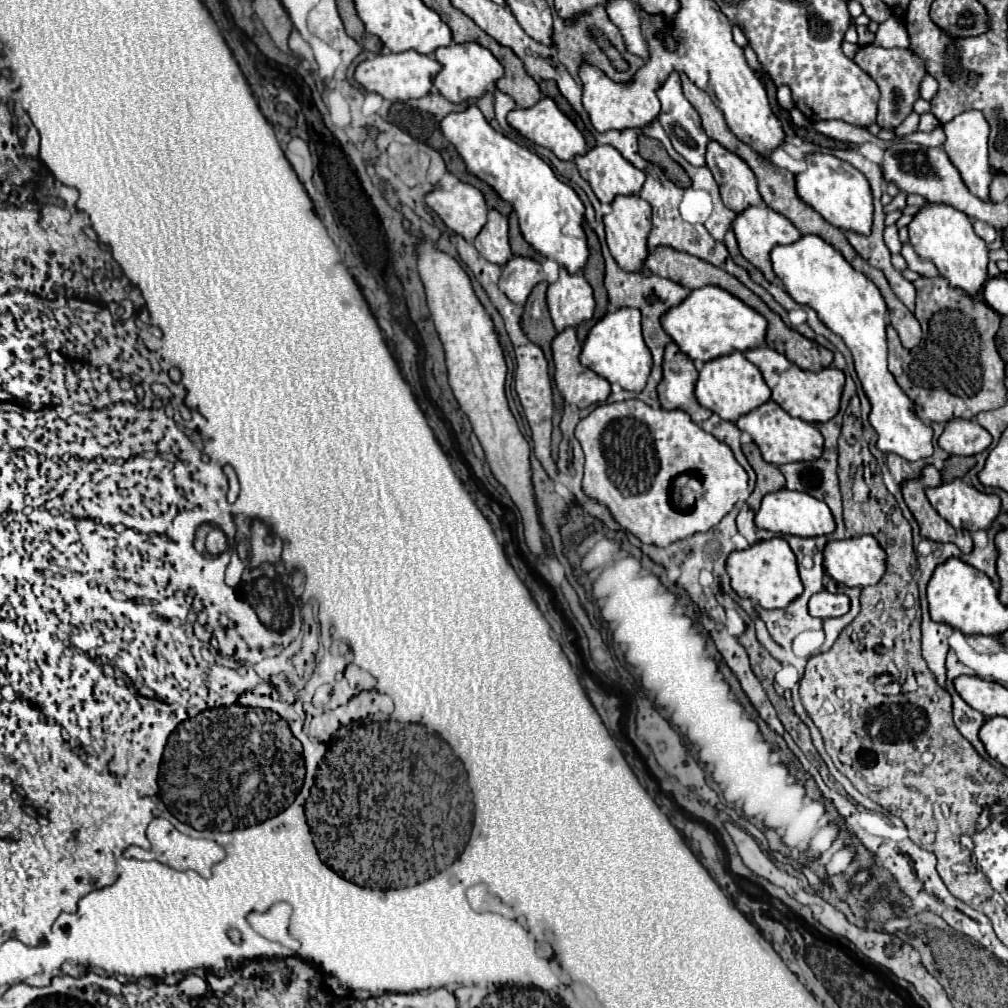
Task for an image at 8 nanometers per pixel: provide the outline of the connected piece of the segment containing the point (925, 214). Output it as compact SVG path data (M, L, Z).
M927 202L909 224L909 244L915 248L921 260L931 260L935 264L935 268L943 278L947 278L951 288L959 288L971 298L979 294L981 286L989 278L987 244L975 234L969 216L955 210L953 206L935 206Z

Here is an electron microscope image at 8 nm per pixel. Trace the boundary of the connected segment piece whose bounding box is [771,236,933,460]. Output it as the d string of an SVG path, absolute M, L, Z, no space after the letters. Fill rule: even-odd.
M803 236L799 242L795 242L791 246L775 246L775 250L771 252L771 262L775 266L775 274L779 274L779 280L785 284L791 298L803 306L813 308L817 312L819 320L829 330L839 334L843 338L843 342L847 344L847 348L851 350L857 376L863 384L863 390L865 390L869 402L871 402L869 422L879 434L877 448L881 452L899 454L905 460L929 458L933 454L933 428L927 426L921 418L917 418L913 400L899 388L893 374L887 368L887 332L885 332L885 328L887 328L887 304L885 304L885 300L881 300L879 288L867 276L857 272L831 244L827 244L819 236Z

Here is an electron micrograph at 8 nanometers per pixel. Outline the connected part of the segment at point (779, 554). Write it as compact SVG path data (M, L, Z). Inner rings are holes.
M771 538L765 542L757 542L747 550L735 550L727 558L727 572L731 576L733 590L741 598L749 598L769 610L789 606L803 592L803 582L797 572L797 560L785 538Z

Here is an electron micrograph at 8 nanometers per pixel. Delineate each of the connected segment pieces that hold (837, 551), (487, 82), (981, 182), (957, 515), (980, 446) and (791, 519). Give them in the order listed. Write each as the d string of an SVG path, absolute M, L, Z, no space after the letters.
M873 536L829 542L825 570L839 584L871 586L885 574L885 550Z
M477 42L451 44L445 48L439 48L435 52L435 58L443 64L443 68L437 74L437 78L433 80L433 84L453 104L461 104L467 100L481 98L503 76L503 66L499 64L499 60L487 48L479 46Z
M969 110L963 112L959 116L955 116L951 122L943 124L943 130L947 134L947 142L943 144L943 150L949 154L949 160L953 162L953 166L959 170L965 186L969 188L971 194L975 194L977 198L991 202L989 196L989 186L993 180L993 172L989 166L989 154L987 154L987 140L989 140L989 124L985 120L985 116L977 110Z
M961 478L935 490L927 490L927 498L939 516L955 530L989 530L1001 512L1001 498L997 494L979 492Z
M955 420L945 424L945 432L939 438L939 446L947 454L955 456L975 456L991 446L991 434L977 422Z
M787 488L779 492L771 492L763 498L761 510L755 514L755 524L763 530L771 530L775 534L791 534L801 538L815 538L823 534L831 534L835 530L835 520L829 506L805 492L791 492Z

